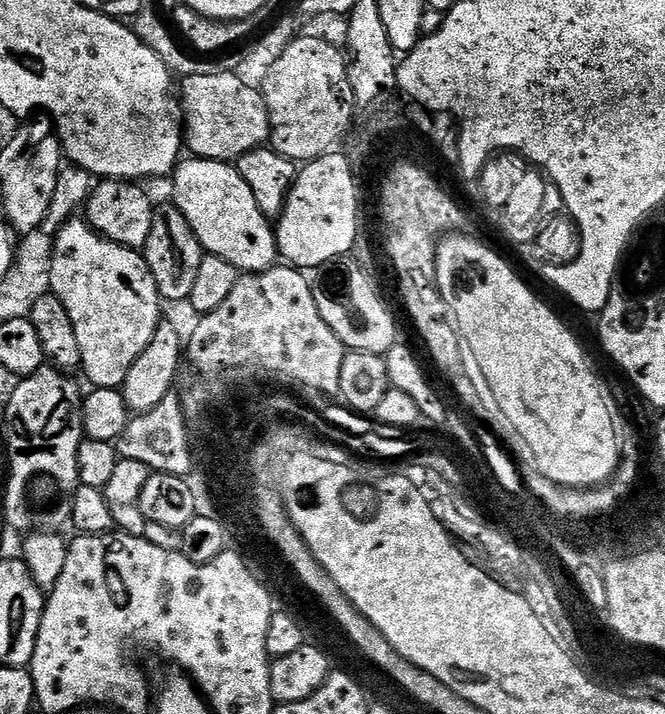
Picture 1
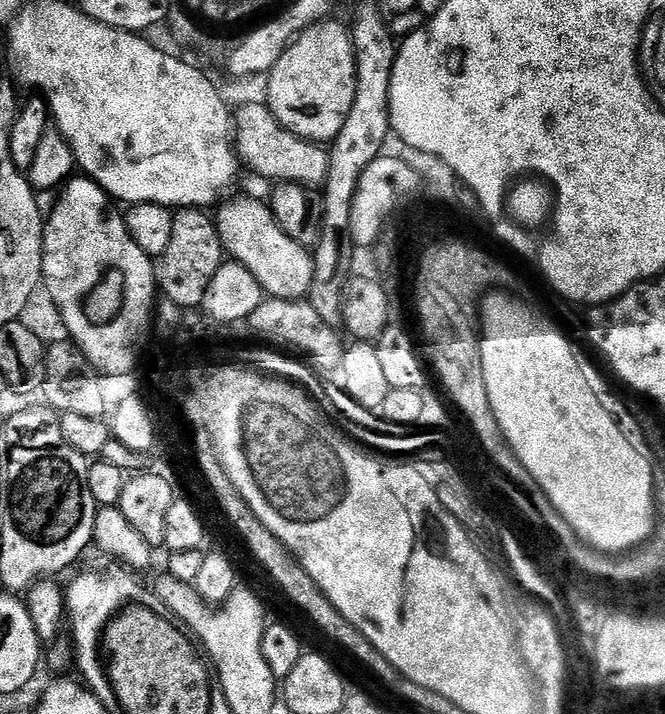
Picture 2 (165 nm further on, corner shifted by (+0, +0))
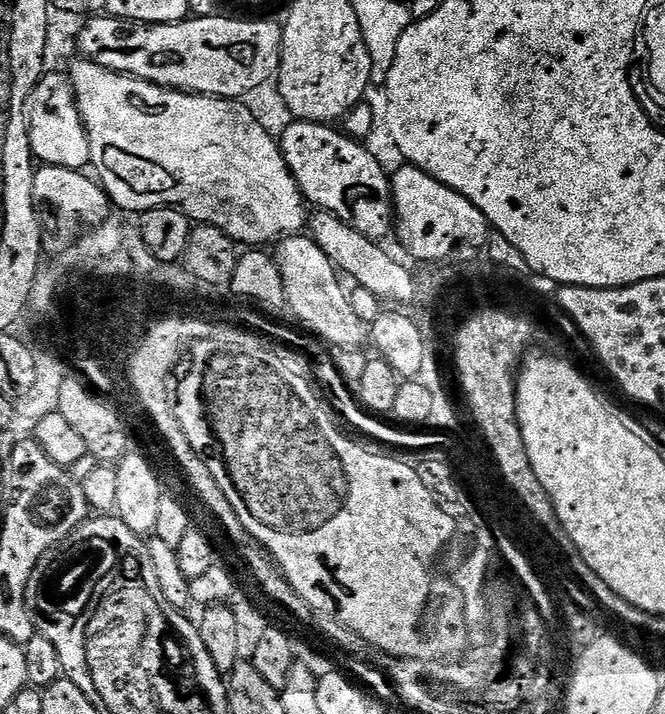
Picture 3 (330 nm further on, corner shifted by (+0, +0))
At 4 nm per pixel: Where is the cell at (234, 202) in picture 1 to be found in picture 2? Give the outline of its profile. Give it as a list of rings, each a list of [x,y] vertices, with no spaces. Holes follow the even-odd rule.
[[[235,196],[225,199],[214,212],[216,229],[220,235],[220,241],[224,244],[225,253],[242,266],[246,266],[258,278],[269,297],[277,296],[283,300],[305,299],[312,290],[313,253],[305,245],[294,242],[294,238],[290,238],[290,234],[286,234],[282,230],[282,226],[278,226],[271,207],[265,201],[263,204],[262,201],[255,200],[252,196]]]

